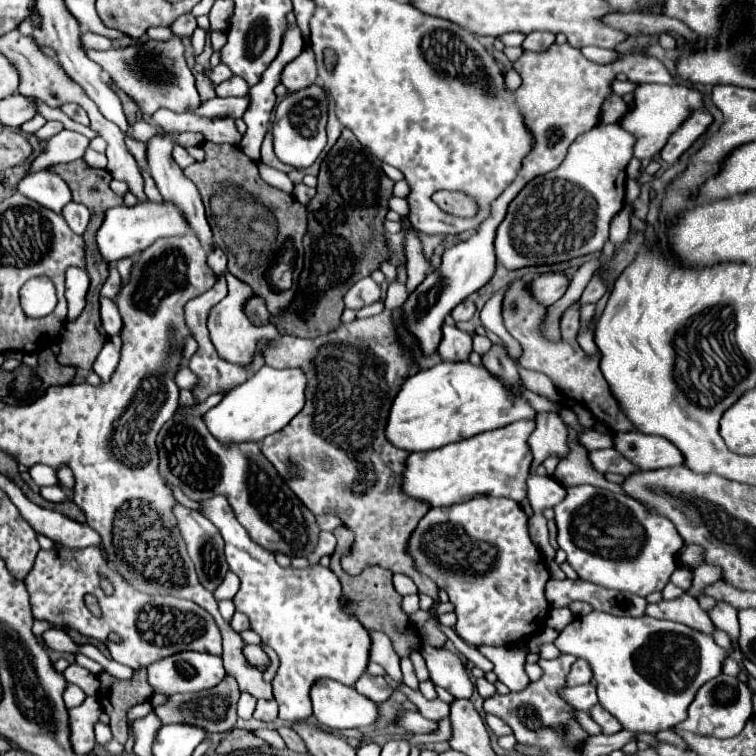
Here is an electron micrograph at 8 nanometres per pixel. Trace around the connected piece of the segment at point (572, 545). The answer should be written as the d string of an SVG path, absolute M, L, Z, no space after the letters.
M590 484L570 486L566 488L566 492L568 492L566 498L558 506L554 506L558 544L568 554L568 564L578 572L582 580L600 584L604 588L632 592L638 596L648 596L656 590L660 592L668 584L670 574L678 566L676 562L678 550L682 548L682 540L678 538L678 532L668 518L646 512L642 504L630 496L616 494L612 490L596 488Z

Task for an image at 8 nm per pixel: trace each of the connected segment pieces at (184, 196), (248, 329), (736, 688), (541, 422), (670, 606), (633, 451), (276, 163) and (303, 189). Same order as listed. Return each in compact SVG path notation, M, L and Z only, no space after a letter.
M154 136L152 140L148 140L150 176L154 178L154 182L156 182L158 190L160 190L160 194L162 194L162 198L168 200L168 202L172 202L172 204L180 210L180 214L186 218L190 230L192 230L192 232L198 236L198 240L202 242L202 248L204 248L206 252L212 252L212 250L216 248L216 244L214 244L212 230L210 230L210 226L208 226L206 214L204 214L204 204L202 204L202 200L200 200L200 192L198 192L198 188L194 186L194 182L190 182L190 178L184 176L182 168L174 162L174 158L172 158L172 148L174 148L174 144L172 144L172 140L166 138L166 136Z
M230 272L226 274L226 282L228 282L228 296L222 302L218 302L214 306L214 310L210 310L210 318L208 318L210 340L222 358L226 358L228 362L238 362L238 364L246 366L250 362L254 350L256 350L258 338L274 338L280 334L274 324L266 324L262 327L246 326L244 306L256 294L254 294L254 290L250 290L250 286L246 286L246 282L234 278Z
M720 674L718 678L712 678L710 682L706 682L698 690L694 702L688 708L688 718L684 722L680 722L676 728L692 732L692 734L702 734L702 736L734 738L742 732L742 728L746 726L750 716L752 716L752 692L750 692L750 688L744 682L740 682L738 678Z
M540 412L536 416L536 430L530 434L528 444L532 450L532 472L550 456L550 454L560 454L560 458L568 452L566 446L568 432L566 424L562 422L560 414L556 412Z
M682 594L680 598L674 598L674 600L662 600L658 604L648 604L646 614L652 618L676 620L676 622L686 624L704 634L714 634L714 630L716 630L710 616L700 608L698 600L688 594Z
M616 432L614 450L618 450L640 470L658 470L682 464L680 450L662 436L646 436L642 432Z
M270 132L266 134L266 138L264 138L264 142L262 142L262 162L268 164L268 166L272 166L272 168L276 168L276 170L280 170L280 172L284 172L284 174L288 174L288 172L294 170L292 166L286 166L286 164L282 164L282 162L276 158L276 154L274 154L274 150L272 150L272 134L270 134Z
M302 182L294 186L294 198L296 198L300 204L304 204L304 206L310 202L310 198L312 198L314 194L316 194L316 190L314 190L314 188L308 188L308 186L302 184Z

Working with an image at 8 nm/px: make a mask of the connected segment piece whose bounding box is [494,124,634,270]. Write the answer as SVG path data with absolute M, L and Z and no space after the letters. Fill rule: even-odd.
M598 124L578 136L558 170L534 178L510 202L506 218L496 230L496 258L508 270L534 264L558 264L584 254L600 252L608 240L612 218L624 206L626 166L634 156L634 136L622 126ZM532 216L544 216L540 228L530 226Z

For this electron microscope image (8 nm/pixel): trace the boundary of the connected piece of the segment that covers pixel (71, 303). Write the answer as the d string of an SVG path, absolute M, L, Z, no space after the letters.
M70 266L66 270L66 300L68 300L68 320L74 320L86 306L88 274L84 268Z

